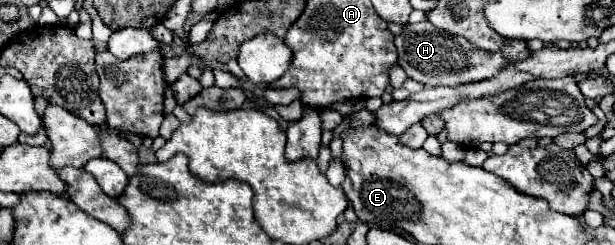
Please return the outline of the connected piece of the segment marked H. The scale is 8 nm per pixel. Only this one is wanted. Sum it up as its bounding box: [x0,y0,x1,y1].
[394,20,514,86]

